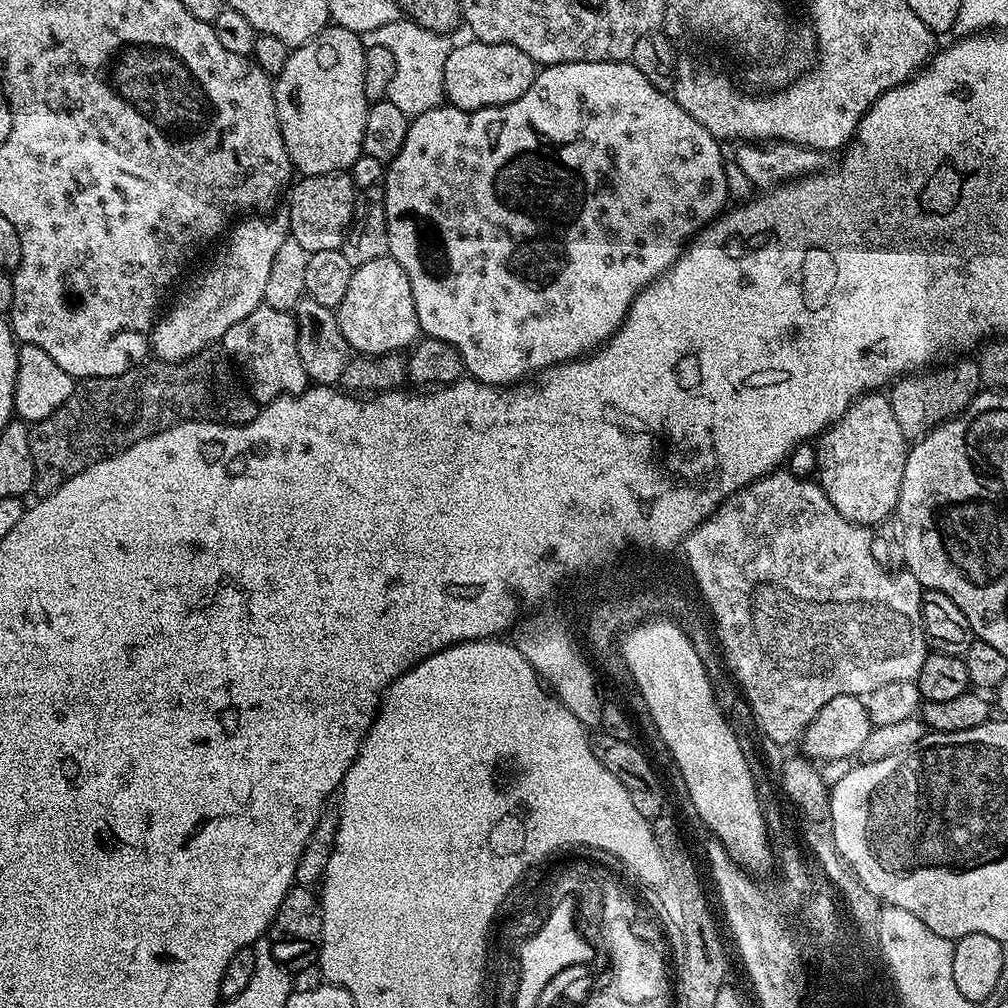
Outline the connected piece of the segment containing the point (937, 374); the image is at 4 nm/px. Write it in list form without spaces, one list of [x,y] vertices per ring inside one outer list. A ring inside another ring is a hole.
[[[975,359],[943,364],[936,366],[941,368],[933,367],[919,374],[905,374],[893,380],[890,385],[887,397],[894,410],[894,419],[898,421],[904,439],[909,442],[925,439],[938,425],[964,411],[970,401],[982,391],[980,366]],[[932,370],[933,372],[928,372]]]

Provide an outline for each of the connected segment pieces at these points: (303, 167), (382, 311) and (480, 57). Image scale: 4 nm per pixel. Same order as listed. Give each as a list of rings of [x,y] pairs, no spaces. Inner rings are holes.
[[[329,26],[323,28],[318,35],[310,38],[304,44],[293,47],[286,58],[286,66],[282,66],[282,70],[274,78],[272,85],[272,93],[274,94],[274,102],[276,103],[276,117],[280,123],[282,130],[282,138],[284,145],[288,151],[288,159],[293,169],[297,168],[300,176],[317,176],[318,174],[330,174],[331,172],[348,172],[356,164],[356,159],[361,159],[364,147],[362,146],[362,134],[366,130],[366,114],[368,113],[368,105],[370,101],[366,98],[366,90],[364,89],[364,75],[366,74],[366,62],[364,61],[364,53],[366,45],[362,39],[361,33],[351,32],[345,28],[337,28]]]
[[[390,255],[382,258],[374,258],[374,262],[366,262],[353,267],[350,284],[346,286],[346,294],[343,295],[339,305],[334,309],[336,325],[342,334],[342,338],[348,343],[353,353],[365,356],[383,356],[395,353],[397,350],[411,349],[417,343],[421,335],[420,323],[414,310],[410,282],[398,266],[398,262]]]
[[[473,39],[472,44],[457,43],[446,58],[444,94],[447,103],[464,112],[477,112],[479,108],[497,108],[514,102],[530,90],[538,66],[518,46],[509,44],[483,44]]]

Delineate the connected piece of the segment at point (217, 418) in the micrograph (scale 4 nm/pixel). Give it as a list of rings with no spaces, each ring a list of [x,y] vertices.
[[[209,346],[205,348],[203,352],[195,352],[195,354],[187,356],[184,360],[165,362],[163,360],[153,359],[151,361],[152,364],[148,363],[149,362],[144,362],[135,368],[127,368],[125,372],[117,376],[91,376],[89,380],[80,380],[79,383],[73,387],[70,398],[66,398],[66,402],[62,402],[62,406],[58,406],[58,410],[54,410],[54,414],[50,414],[50,418],[42,418],[41,420],[35,421],[35,423],[29,427],[30,458],[34,458],[34,474],[36,475],[34,492],[37,497],[43,498],[49,496],[51,492],[61,488],[70,478],[74,478],[74,474],[86,470],[94,462],[104,460],[107,456],[118,454],[122,450],[134,446],[134,442],[142,442],[142,438],[153,436],[156,432],[171,428],[174,424],[179,424],[185,420],[210,420],[217,424],[226,425],[249,424],[257,414],[257,401],[252,399],[252,393],[249,392],[247,387],[242,383],[237,369],[233,367],[227,355],[225,355],[219,347]]]

